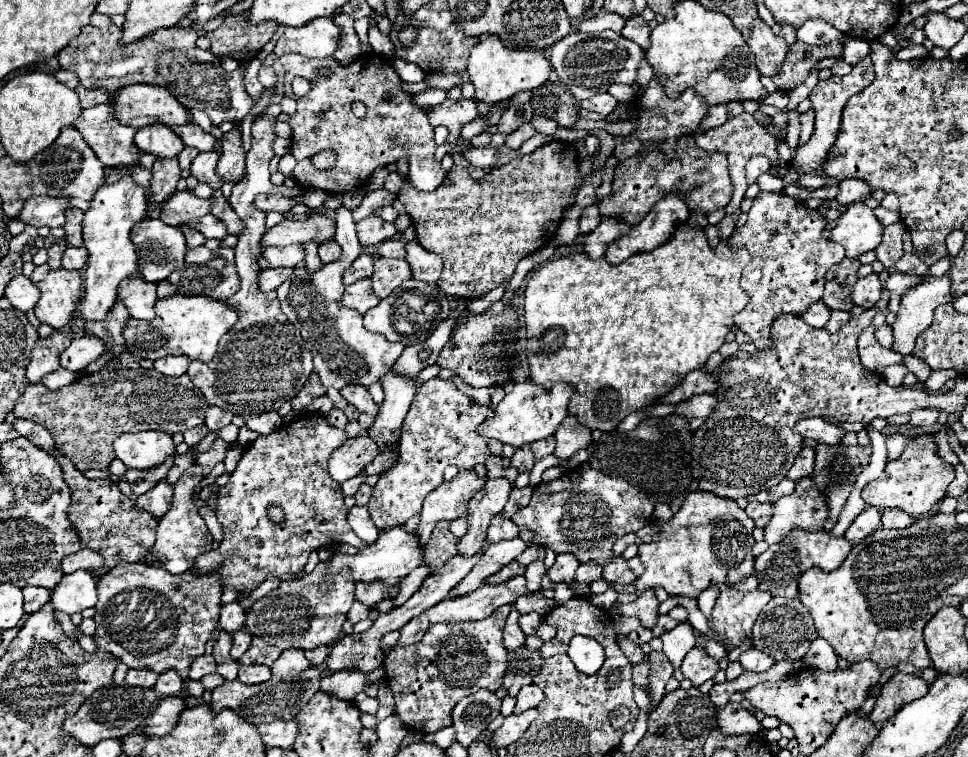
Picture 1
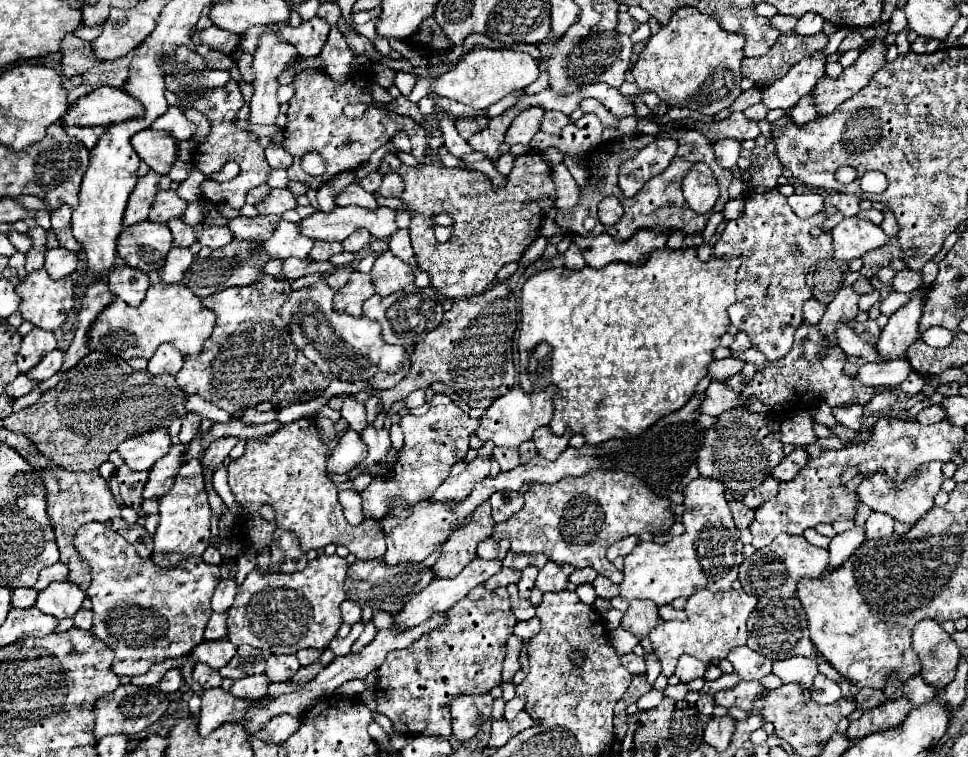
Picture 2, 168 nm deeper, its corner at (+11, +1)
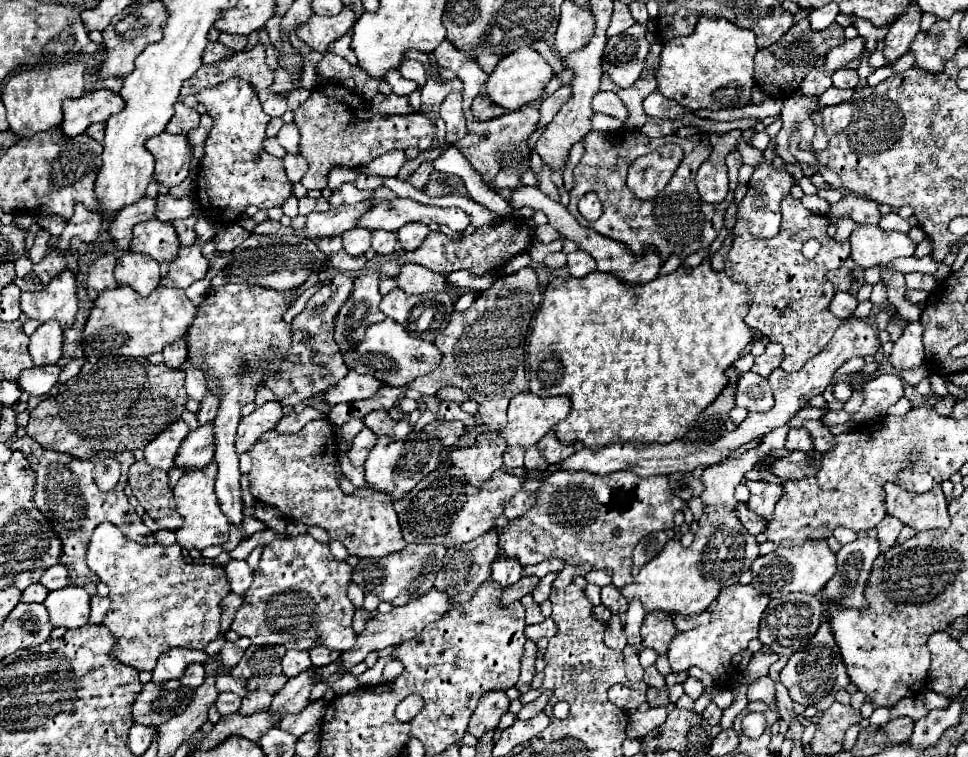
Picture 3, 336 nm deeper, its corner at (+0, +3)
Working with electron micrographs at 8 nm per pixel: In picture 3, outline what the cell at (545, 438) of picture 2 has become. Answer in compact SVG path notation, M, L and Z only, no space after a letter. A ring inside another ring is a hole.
M552 433L548 437L544 437L540 441L540 451L542 451L542 457L548 461L548 463L560 463L564 459L568 459L572 453L574 453L574 445L562 445Z

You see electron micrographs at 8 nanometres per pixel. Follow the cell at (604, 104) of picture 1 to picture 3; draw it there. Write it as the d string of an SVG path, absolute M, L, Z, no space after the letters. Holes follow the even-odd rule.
M600 91L600 93L596 93L596 97L592 99L592 109L596 113L604 113L604 115L616 117L620 121L626 121L626 117L628 117L628 111L626 111L624 103L612 91Z

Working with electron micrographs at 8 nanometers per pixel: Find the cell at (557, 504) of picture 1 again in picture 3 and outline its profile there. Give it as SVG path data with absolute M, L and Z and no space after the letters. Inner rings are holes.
M556 471L544 479L558 481L540 489L536 505L500 531L500 549L520 561L522 567L558 557L568 565L590 563L594 569L630 573L632 549L652 531L670 529L672 517L684 507L668 487L668 477L638 477L632 471L594 475L588 471Z

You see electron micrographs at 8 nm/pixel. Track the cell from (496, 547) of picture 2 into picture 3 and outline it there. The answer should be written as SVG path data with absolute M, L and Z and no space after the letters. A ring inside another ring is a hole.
M496 559L492 563L492 581L496 581L502 589L514 585L522 579L522 565L516 559Z

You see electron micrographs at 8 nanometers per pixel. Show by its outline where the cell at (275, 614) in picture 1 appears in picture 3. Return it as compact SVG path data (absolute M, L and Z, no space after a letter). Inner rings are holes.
M308 533L292 539L276 539L264 547L258 567L254 569L252 587L244 593L244 603L236 611L234 621L230 625L240 637L248 637L254 645L284 645L286 649L310 651L316 645L334 649L334 651L350 651L356 645L356 633L352 629L354 605L346 595L348 583L352 581L352 567L346 561L336 561L330 553L330 547L318 543Z

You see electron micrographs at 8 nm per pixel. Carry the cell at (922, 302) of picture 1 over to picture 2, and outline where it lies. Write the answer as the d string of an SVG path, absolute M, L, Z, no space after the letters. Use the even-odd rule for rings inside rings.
M925 287L917 289L915 297L911 297L903 307L899 307L889 317L889 323L885 325L877 341L877 349L881 351L881 355L887 355L891 359L905 357L909 343L913 343L919 337L917 327L923 305L925 305Z

